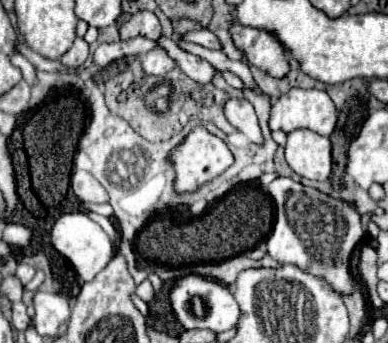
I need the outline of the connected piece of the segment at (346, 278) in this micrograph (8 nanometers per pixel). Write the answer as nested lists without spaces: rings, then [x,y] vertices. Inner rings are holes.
[[[276,177],[266,191],[276,205],[272,231],[266,237],[270,257],[278,263],[292,263],[312,275],[324,277],[324,281],[338,293],[350,293],[354,285],[350,275],[350,255],[366,233],[356,209],[320,193],[318,189],[304,187],[290,177]]]

